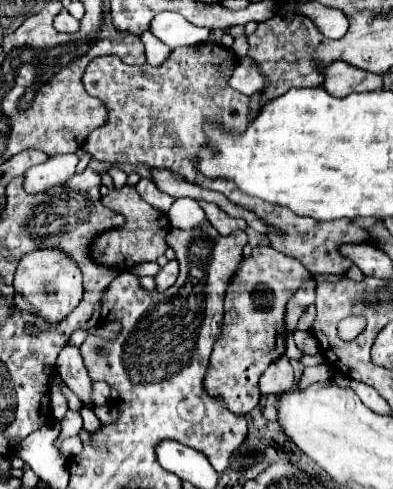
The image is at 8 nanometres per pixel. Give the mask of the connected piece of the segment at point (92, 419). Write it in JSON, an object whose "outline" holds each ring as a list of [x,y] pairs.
{"outline":[[[84,408],[82,410],[82,418],[84,418],[84,430],[90,434],[90,436],[94,436],[96,432],[100,432],[100,428],[104,428],[104,424],[98,420],[98,416],[92,412],[92,410],[88,410],[88,408]]]}

